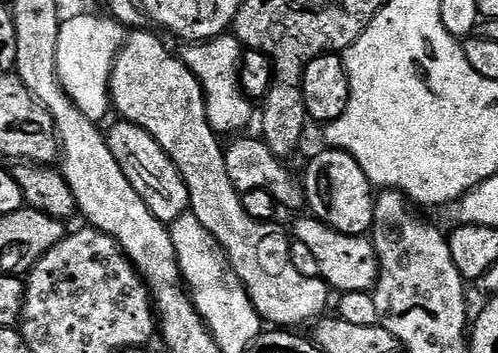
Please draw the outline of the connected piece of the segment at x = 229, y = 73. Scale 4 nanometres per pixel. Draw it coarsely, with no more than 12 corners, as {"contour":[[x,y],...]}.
{"contour":[[233,34],[187,43],[215,132],[246,130],[256,108],[239,84]]}

